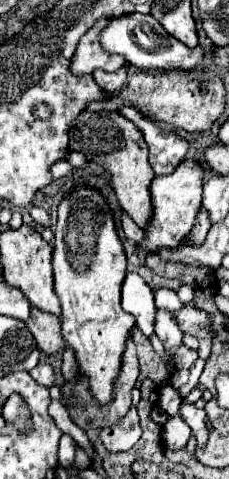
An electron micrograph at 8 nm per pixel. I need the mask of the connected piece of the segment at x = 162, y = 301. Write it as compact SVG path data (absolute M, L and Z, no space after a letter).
M160 288L154 291L155 305L159 309L166 309L172 313L183 307L177 293L167 288Z

